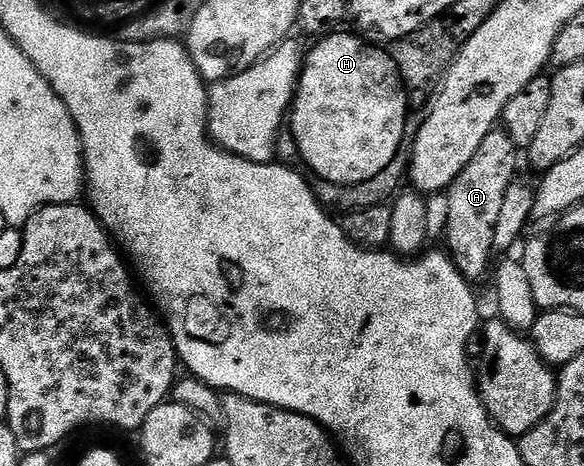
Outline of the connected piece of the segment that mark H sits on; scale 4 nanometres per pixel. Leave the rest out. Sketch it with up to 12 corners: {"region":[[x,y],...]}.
{"region":[[338,31],[305,58],[290,128],[339,185],[384,171],[408,94],[389,50]]}

